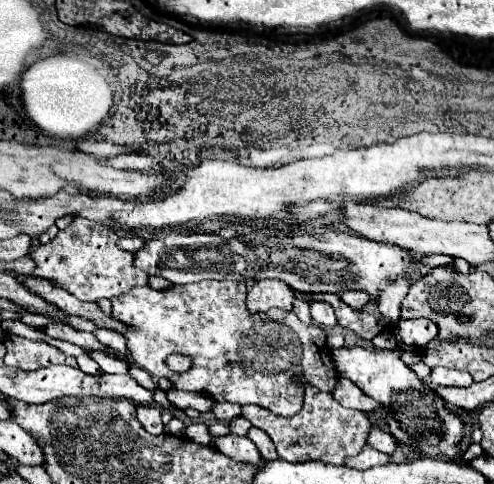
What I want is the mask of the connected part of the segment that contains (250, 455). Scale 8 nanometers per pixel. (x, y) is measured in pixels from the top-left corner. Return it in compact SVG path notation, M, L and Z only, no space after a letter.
M227 434L227 436L219 436L215 440L215 444L217 444L219 452L233 458L235 462L253 464L253 466L259 466L259 462L261 462L261 454L259 454L257 446L247 436Z

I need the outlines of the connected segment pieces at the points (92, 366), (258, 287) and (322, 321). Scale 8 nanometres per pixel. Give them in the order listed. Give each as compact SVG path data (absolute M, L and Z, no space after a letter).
M79 348L79 350L75 352L75 358L77 358L77 364L79 364L79 368L81 368L83 372L87 372L87 374L97 374L97 372L99 372L99 364L97 364L83 348Z
M263 280L257 282L249 292L247 292L247 310L251 314L263 314L271 308L281 308L281 310L291 310L293 308L293 290L285 286L283 282L275 280Z
M321 302L311 304L311 316L313 316L313 322L317 326L325 326L325 328L337 326L337 318L335 318L335 314L333 314L329 304L321 304Z

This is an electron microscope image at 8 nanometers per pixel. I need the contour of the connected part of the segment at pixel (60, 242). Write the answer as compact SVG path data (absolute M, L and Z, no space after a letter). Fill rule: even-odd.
M75 218L69 228L59 230L51 244L33 246L29 254L37 262L33 276L55 280L59 286L69 290L79 300L97 302L99 298L121 296L135 286L147 284L147 274L135 270L133 266L133 254L117 248L115 230L85 218Z

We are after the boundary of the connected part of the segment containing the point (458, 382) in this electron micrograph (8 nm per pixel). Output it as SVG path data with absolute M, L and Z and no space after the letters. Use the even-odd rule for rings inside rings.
M437 366L437 368L431 370L429 382L443 384L443 386L468 387L473 384L473 378L467 372L459 372L459 370L449 370L449 368Z

